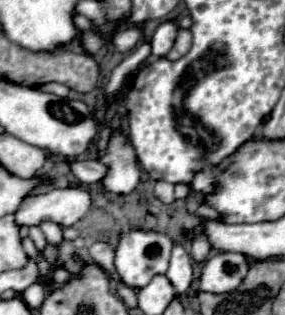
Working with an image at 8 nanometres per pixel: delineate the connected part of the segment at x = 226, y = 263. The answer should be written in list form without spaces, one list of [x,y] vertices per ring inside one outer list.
[[[217,253],[201,267],[199,289],[211,293],[229,293],[241,285],[249,269],[249,261],[241,253]]]

